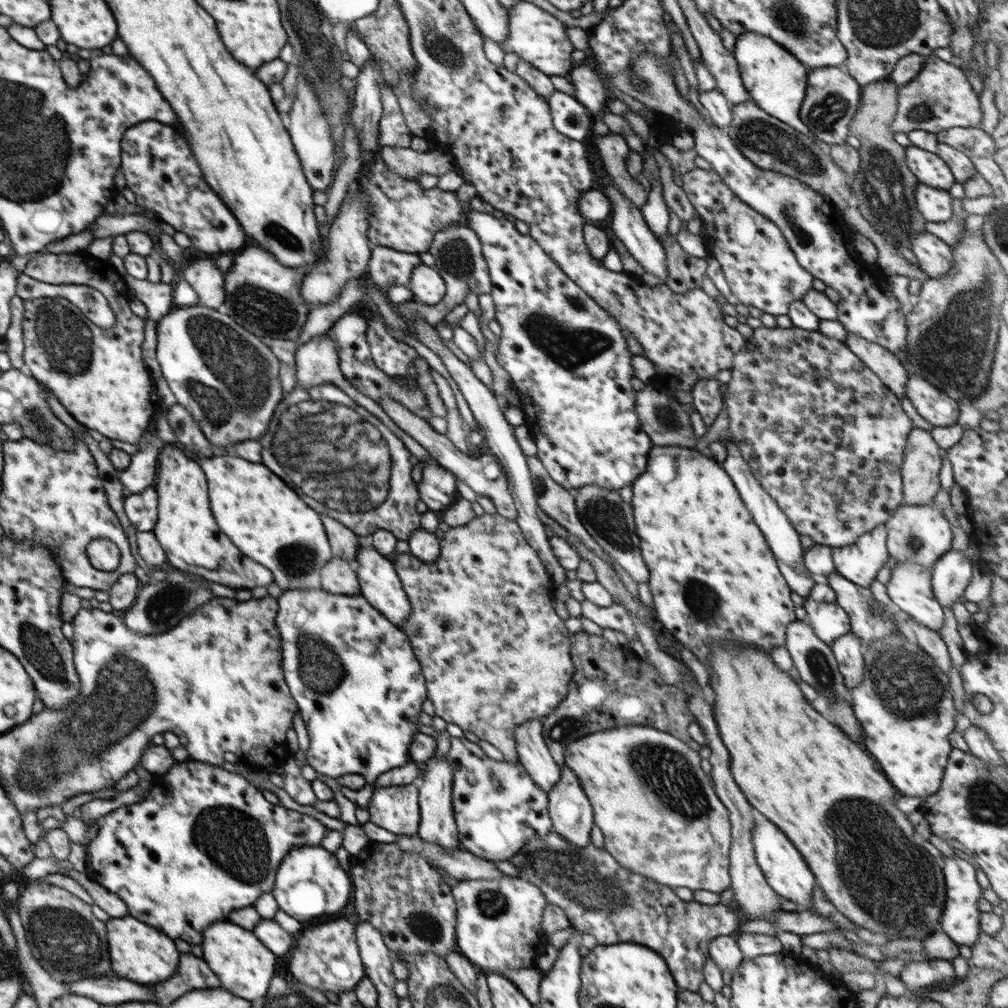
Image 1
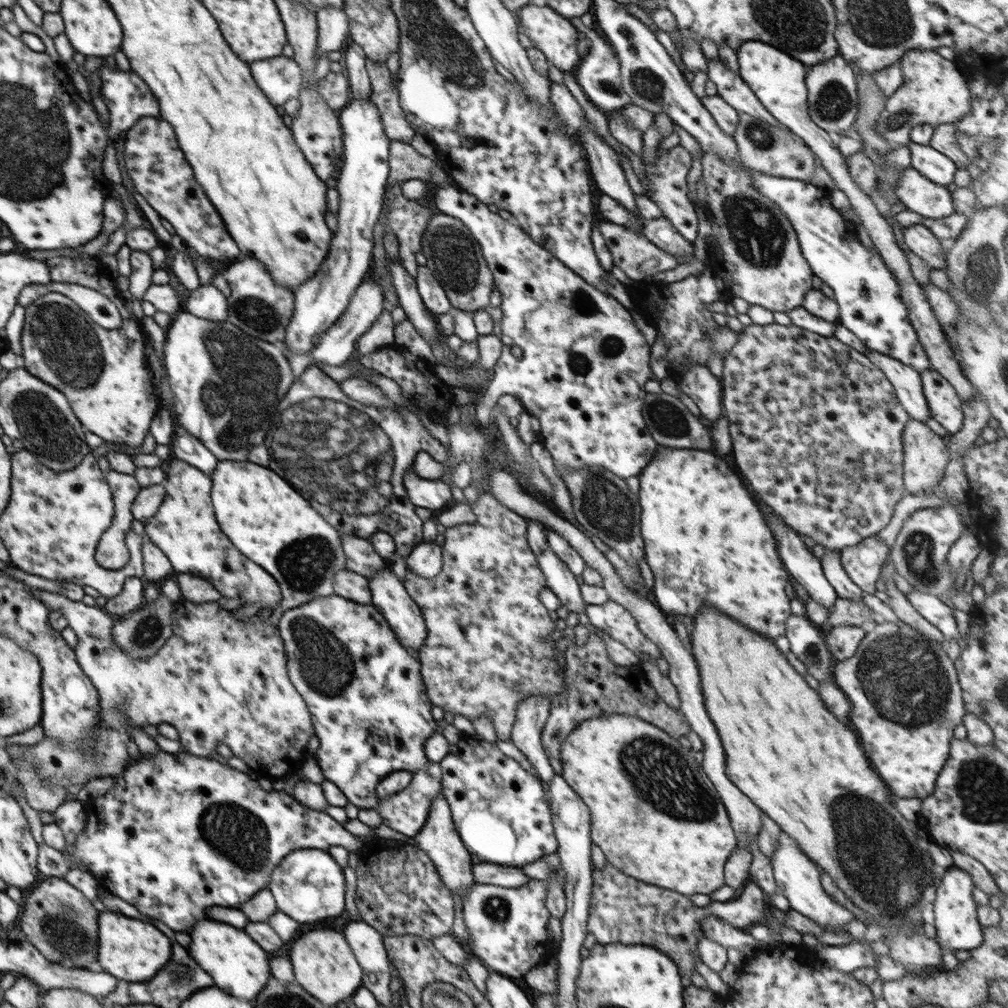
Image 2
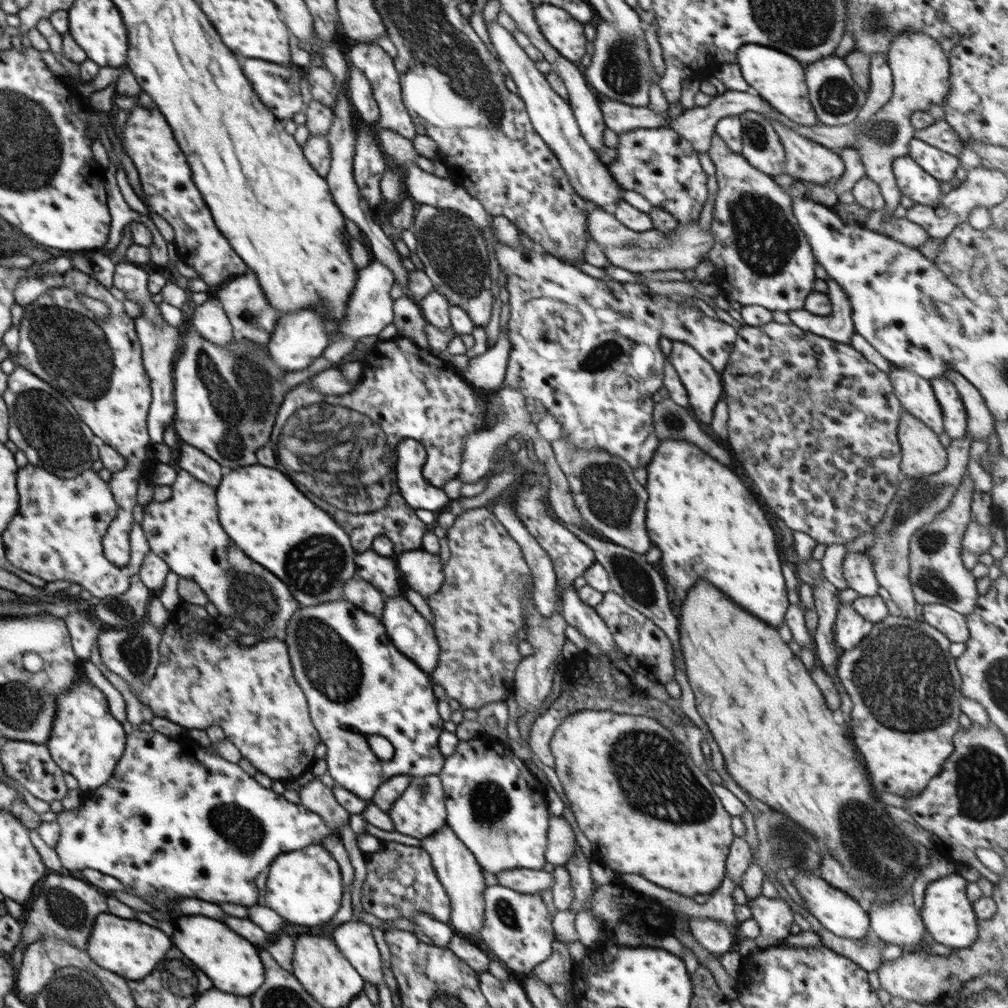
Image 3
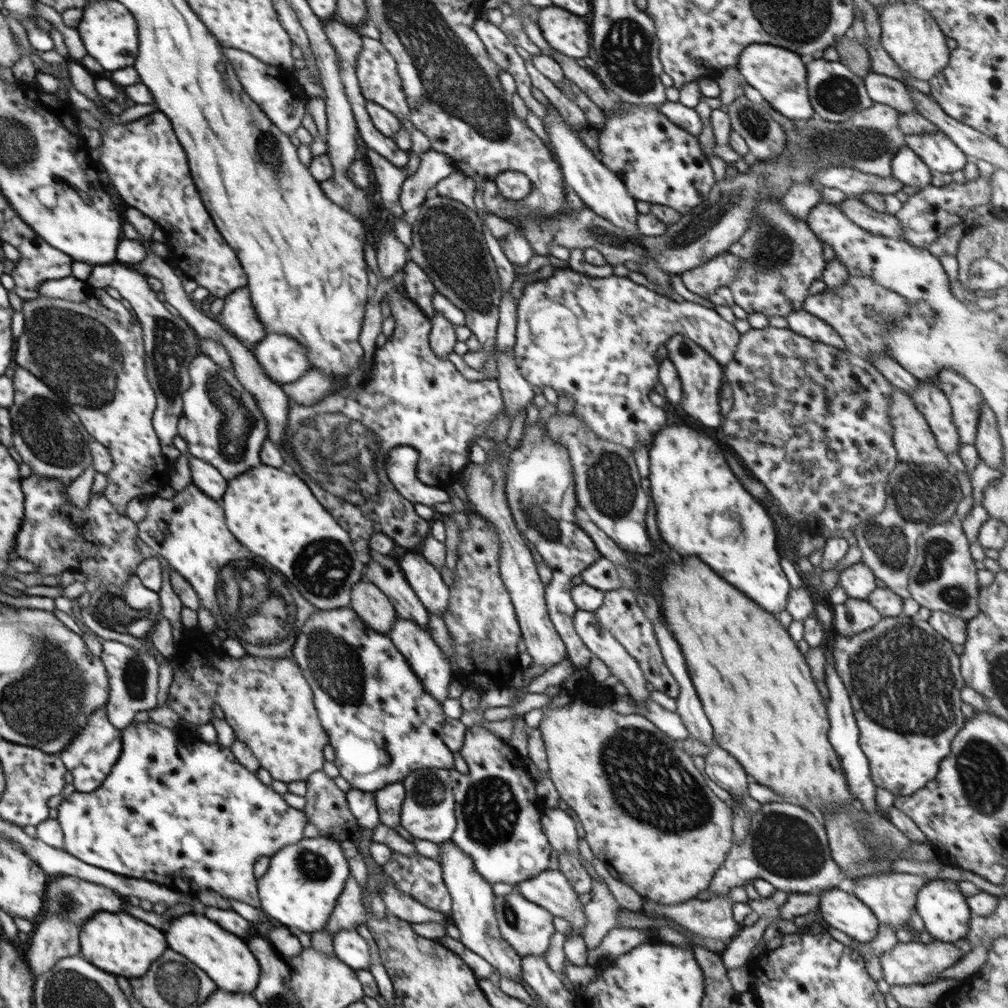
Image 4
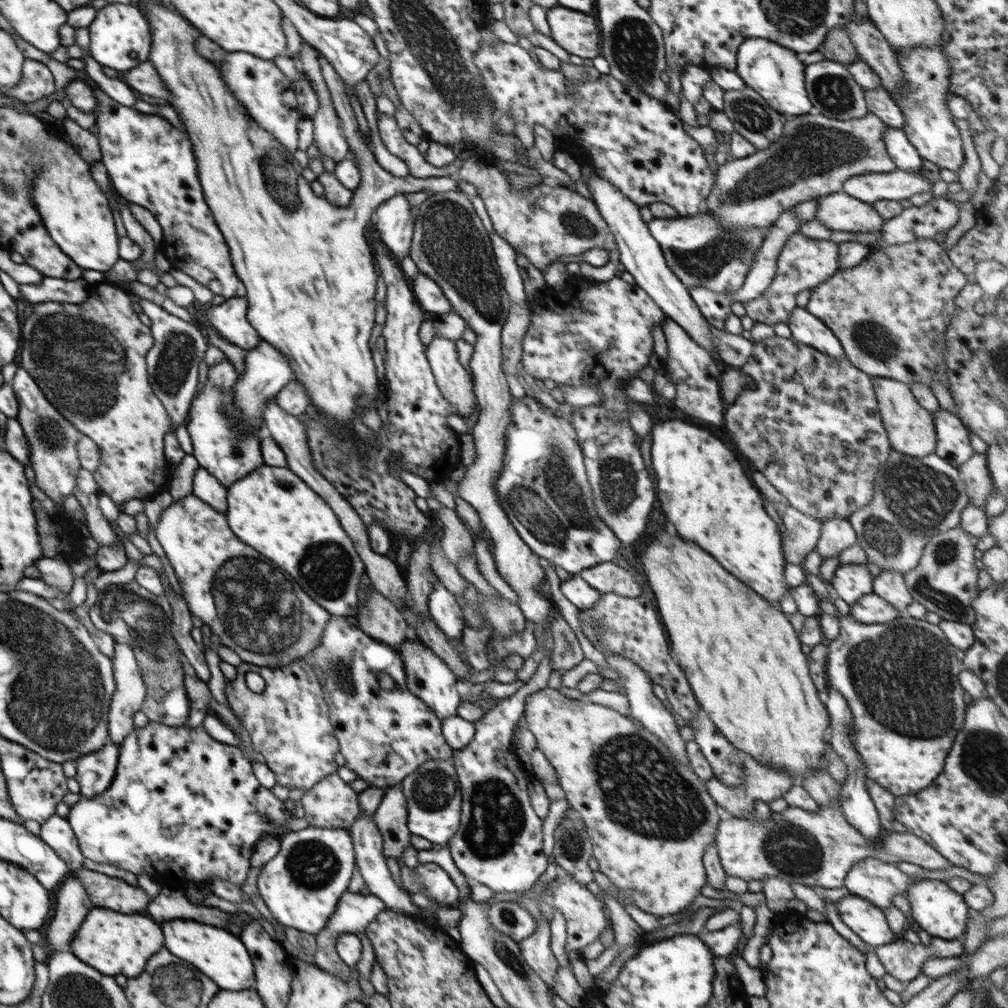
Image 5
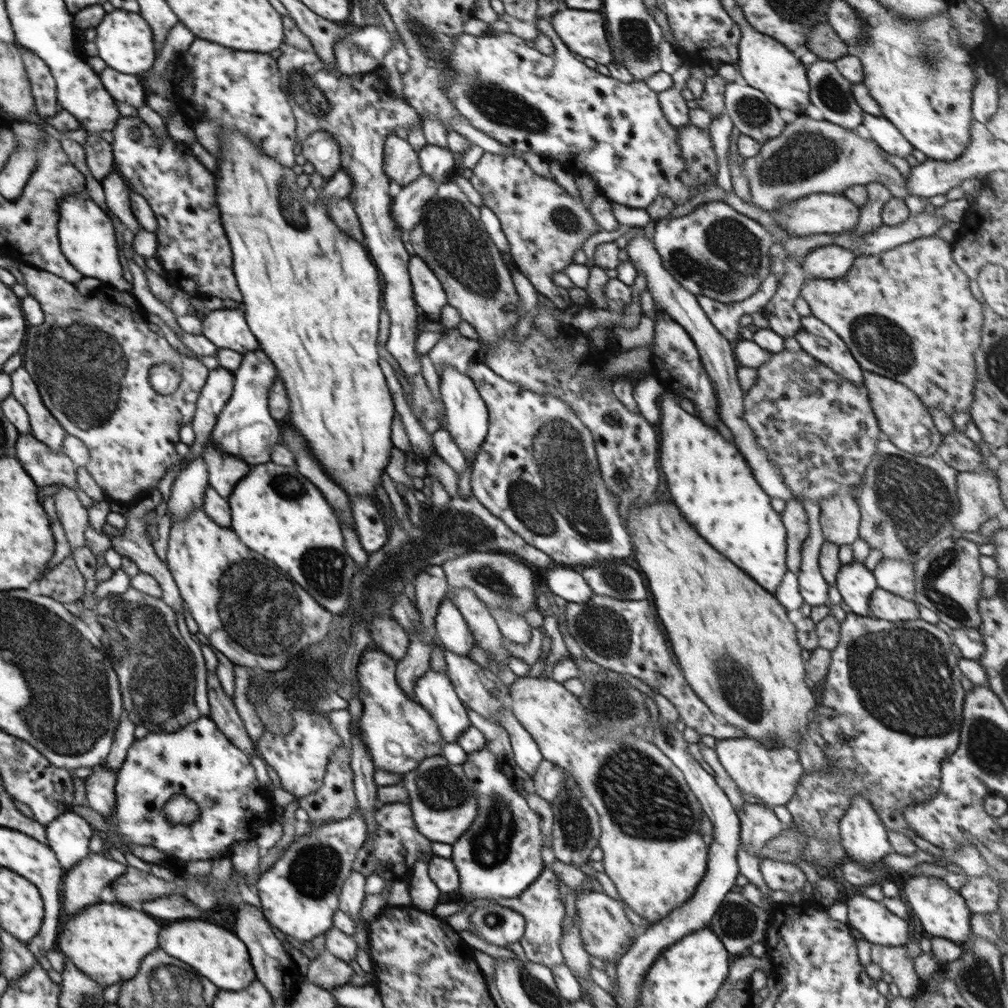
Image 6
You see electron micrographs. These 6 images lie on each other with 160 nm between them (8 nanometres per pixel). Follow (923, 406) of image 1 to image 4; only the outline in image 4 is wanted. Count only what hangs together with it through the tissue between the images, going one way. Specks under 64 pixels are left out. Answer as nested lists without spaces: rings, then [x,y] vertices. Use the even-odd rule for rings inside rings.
[[[952,370],[938,373],[940,387],[947,396],[952,412],[952,423],[958,429],[961,444],[973,445],[976,440],[978,413],[985,400],[976,386]]]

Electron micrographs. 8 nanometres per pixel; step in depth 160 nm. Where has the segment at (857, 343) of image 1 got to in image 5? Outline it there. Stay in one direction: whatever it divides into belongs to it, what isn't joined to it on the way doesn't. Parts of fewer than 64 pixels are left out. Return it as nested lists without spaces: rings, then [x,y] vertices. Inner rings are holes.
[[[941,407],[932,416],[937,438],[934,453],[958,468],[975,453],[969,439],[970,432],[959,418]]]

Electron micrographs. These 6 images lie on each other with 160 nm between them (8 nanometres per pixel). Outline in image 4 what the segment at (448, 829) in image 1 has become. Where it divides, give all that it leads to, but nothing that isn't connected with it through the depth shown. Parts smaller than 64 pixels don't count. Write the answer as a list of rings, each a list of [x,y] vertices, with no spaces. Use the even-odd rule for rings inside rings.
[[[454,842],[440,843],[438,862],[443,871],[444,884],[452,898],[449,919],[459,928],[462,944],[490,963],[495,973],[500,973],[510,980],[520,980],[522,977],[521,958],[506,942],[499,930],[494,906],[496,896],[493,894],[490,883],[476,872],[470,856],[462,852],[462,849],[458,848]]]

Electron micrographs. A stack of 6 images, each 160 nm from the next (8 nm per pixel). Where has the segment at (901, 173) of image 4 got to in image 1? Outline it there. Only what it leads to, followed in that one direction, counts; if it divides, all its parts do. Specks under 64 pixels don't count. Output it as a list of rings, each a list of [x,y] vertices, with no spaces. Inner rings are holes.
[[[918,183],[915,188],[918,210],[930,222],[946,222],[952,217],[952,198],[949,191]]]

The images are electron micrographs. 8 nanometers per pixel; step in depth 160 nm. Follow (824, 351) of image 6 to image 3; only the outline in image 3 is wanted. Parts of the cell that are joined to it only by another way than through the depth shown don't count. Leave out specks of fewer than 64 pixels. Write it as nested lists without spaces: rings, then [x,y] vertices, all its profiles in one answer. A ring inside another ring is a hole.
[[[832,278],[826,279],[828,299],[832,312],[826,316],[818,316],[806,309],[791,310],[790,320],[802,330],[817,334],[832,342],[850,345],[855,333],[852,320],[852,305],[846,291]]]

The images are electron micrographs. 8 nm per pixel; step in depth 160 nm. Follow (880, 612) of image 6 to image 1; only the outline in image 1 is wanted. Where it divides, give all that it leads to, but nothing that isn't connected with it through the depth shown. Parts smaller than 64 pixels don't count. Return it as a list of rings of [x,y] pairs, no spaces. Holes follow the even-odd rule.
[[[852,632],[842,635],[831,644],[839,671],[843,674],[845,685],[849,689],[858,686],[866,675],[862,648],[862,642]]]

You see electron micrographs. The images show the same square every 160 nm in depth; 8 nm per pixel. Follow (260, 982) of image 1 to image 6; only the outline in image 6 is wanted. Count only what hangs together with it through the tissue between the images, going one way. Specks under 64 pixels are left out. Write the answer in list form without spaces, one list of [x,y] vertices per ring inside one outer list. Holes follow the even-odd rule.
[[[186,920],[186,922],[174,922],[162,928],[160,932],[160,948],[170,954],[172,958],[180,958],[182,962],[196,968],[202,976],[206,976],[214,986],[236,992],[246,988],[252,980],[256,980],[250,956],[246,950],[246,944],[238,940],[236,934],[200,920]]]

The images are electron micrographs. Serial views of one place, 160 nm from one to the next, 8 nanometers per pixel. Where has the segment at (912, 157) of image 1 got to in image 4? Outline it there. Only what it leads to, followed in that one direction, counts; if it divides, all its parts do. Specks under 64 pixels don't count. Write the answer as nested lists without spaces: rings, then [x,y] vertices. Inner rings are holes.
[[[942,131],[905,135],[905,139],[906,146],[932,170],[951,174],[967,163],[967,155]]]

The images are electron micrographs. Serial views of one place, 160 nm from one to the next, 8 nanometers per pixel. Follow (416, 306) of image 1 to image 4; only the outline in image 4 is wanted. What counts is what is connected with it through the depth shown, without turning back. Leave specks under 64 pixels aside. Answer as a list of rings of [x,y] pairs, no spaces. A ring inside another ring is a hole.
[[[438,194],[428,195],[420,206],[420,212],[412,227],[412,246],[408,249],[409,259],[415,262],[430,277],[432,284],[438,293],[445,296],[454,306],[457,306],[465,314],[465,325],[477,336],[482,343],[480,352],[468,352],[464,354],[464,362],[476,371],[482,371],[484,363],[490,357],[490,351],[496,347],[497,326],[499,323],[499,308],[502,288],[500,277],[494,265],[494,261],[486,247],[486,241],[482,231],[483,221],[477,213],[464,204],[451,202]]]

